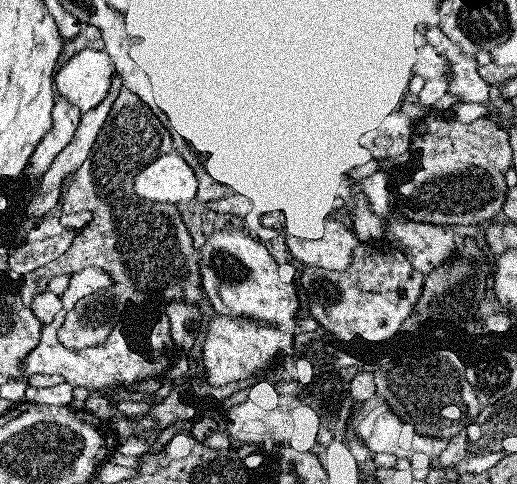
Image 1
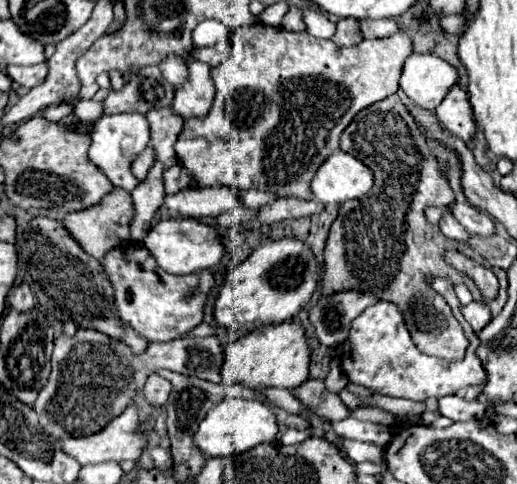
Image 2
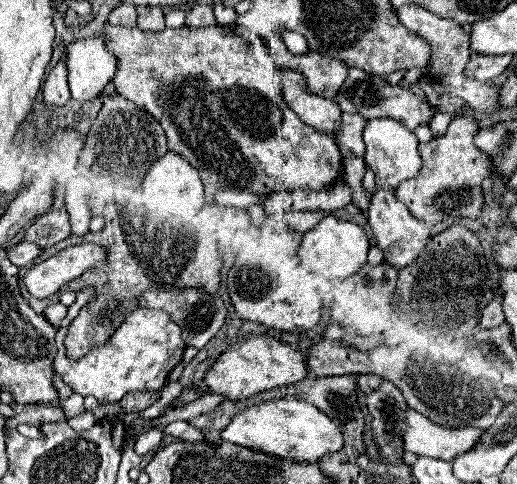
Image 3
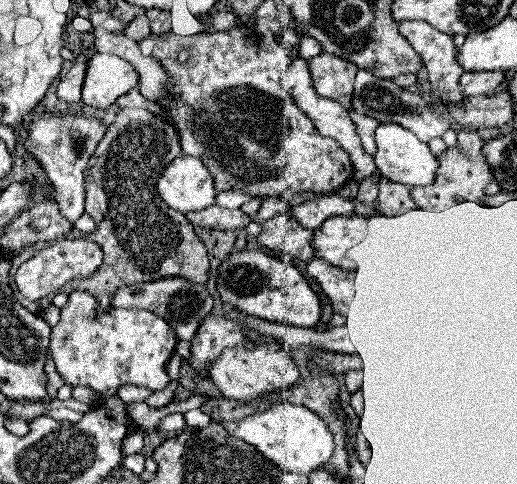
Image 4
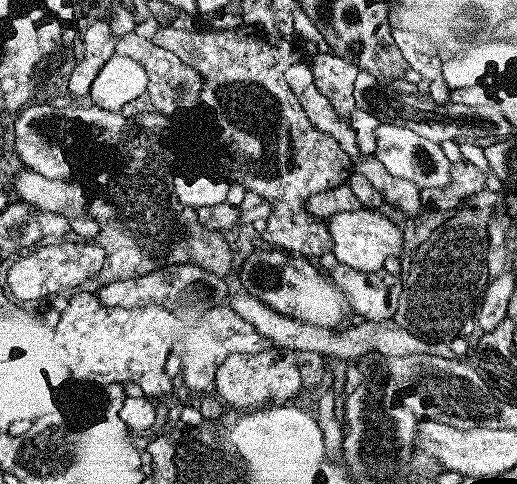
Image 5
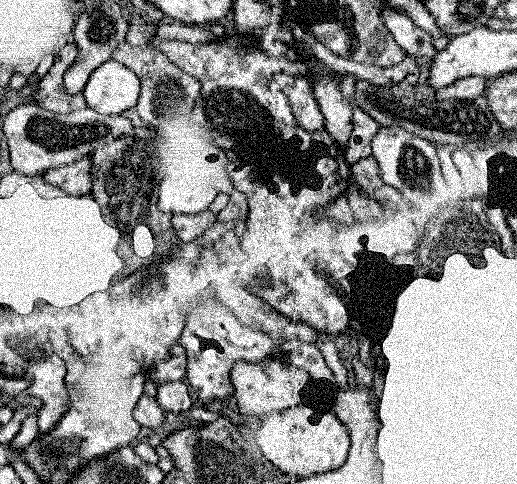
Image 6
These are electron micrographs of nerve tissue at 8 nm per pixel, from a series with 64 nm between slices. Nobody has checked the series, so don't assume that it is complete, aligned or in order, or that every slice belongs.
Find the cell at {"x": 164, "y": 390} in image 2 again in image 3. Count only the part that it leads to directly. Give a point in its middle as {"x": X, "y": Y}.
{"x": 368, "y": 382}

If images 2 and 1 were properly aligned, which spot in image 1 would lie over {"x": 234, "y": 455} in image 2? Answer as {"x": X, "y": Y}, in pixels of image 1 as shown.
{"x": 279, "y": 451}

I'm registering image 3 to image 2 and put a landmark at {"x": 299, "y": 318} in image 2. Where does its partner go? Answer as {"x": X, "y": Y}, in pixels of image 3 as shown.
{"x": 232, "y": 322}

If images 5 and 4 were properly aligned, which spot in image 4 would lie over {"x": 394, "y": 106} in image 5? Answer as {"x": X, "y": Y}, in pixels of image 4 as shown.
{"x": 397, "y": 103}

